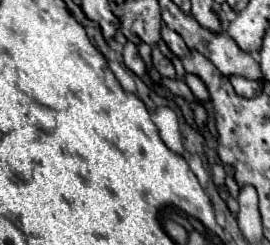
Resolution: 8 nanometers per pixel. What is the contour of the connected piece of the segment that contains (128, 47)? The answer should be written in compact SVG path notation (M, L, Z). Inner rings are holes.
M126 43L124 45L124 65L132 71L132 73L136 73L138 77L142 77L144 73L146 73L146 65L144 65L144 61L142 61L142 57L138 55L138 47L134 45L134 43Z

